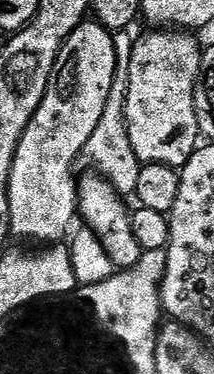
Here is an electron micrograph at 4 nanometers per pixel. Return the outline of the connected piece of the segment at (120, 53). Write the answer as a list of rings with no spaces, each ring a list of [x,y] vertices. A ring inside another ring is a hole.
[[[117,31],[115,33],[117,70],[115,70],[113,86],[106,108],[104,108],[104,114],[102,114],[98,127],[90,140],[88,140],[84,151],[85,159],[88,158],[93,164],[91,167],[101,177],[107,179],[122,196],[130,196],[135,193],[142,168],[142,164],[134,152],[133,145],[130,144],[129,132],[124,120],[125,96],[129,90],[129,64],[130,56],[132,55],[132,40],[128,36],[129,33],[127,31]]]

